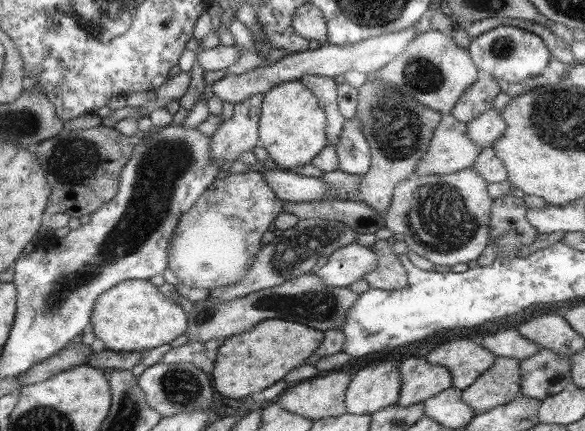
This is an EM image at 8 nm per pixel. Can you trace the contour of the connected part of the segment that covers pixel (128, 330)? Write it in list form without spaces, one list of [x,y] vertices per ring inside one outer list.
[[[123,280],[97,296],[90,323],[95,338],[116,352],[142,352],[185,333],[187,317],[173,294],[163,295],[149,280]]]

